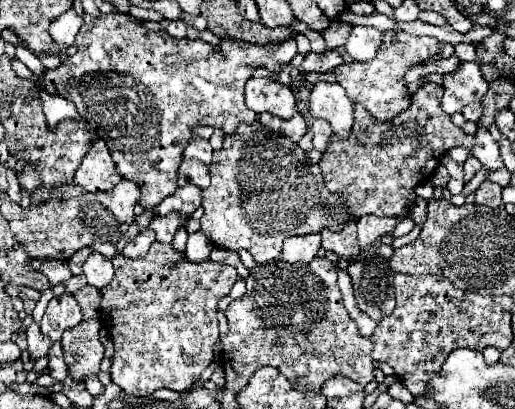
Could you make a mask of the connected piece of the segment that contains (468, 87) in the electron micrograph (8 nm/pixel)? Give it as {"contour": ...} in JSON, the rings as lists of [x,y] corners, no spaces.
{"contour":[[[461,62],[455,72],[443,76],[443,110],[447,114],[463,112],[463,108],[471,102],[481,102],[489,82],[483,78],[481,68],[477,62]]]}

